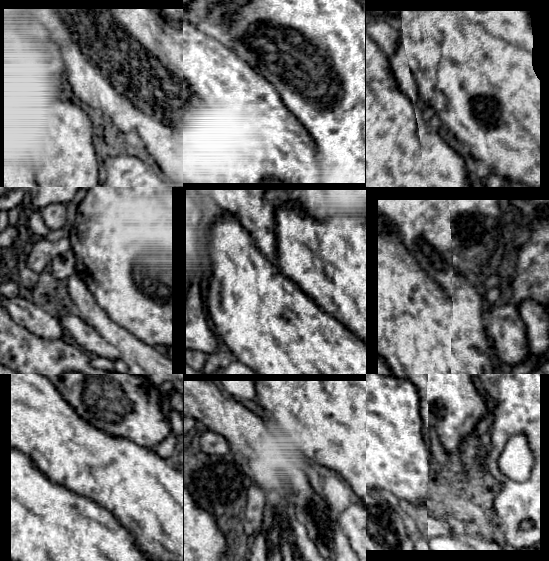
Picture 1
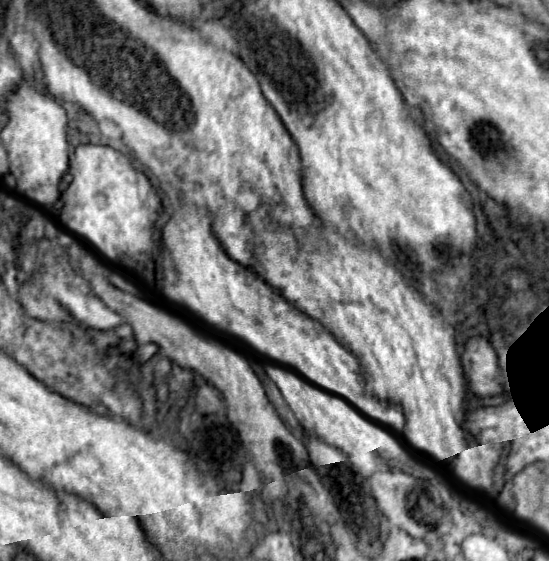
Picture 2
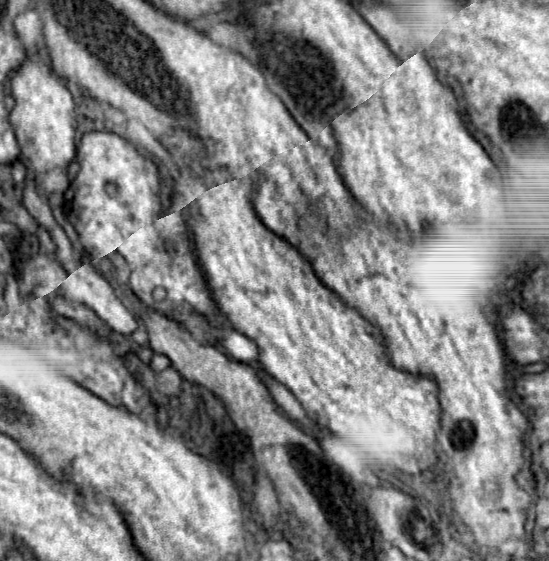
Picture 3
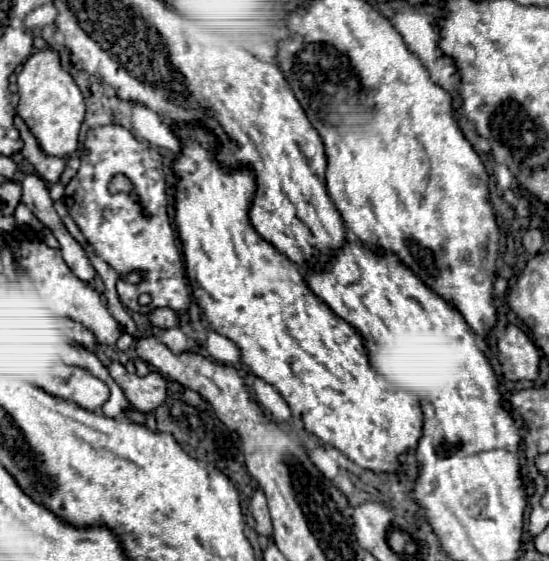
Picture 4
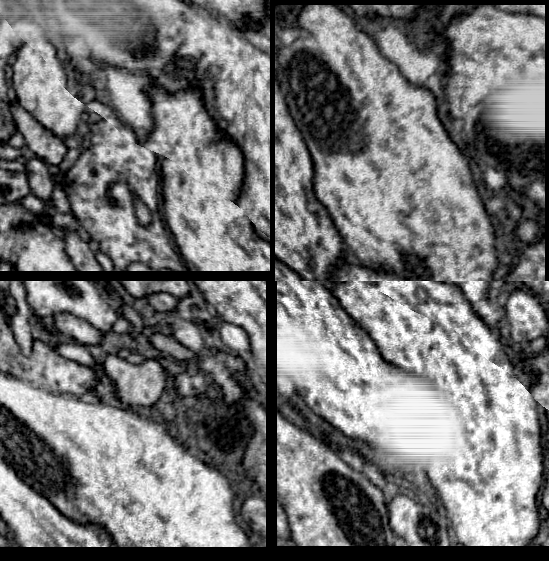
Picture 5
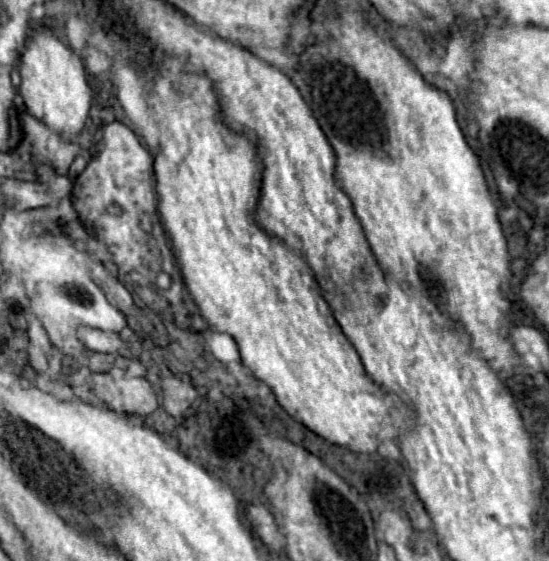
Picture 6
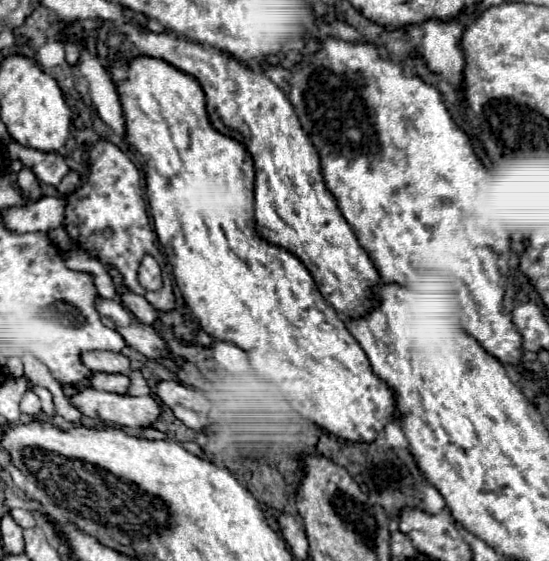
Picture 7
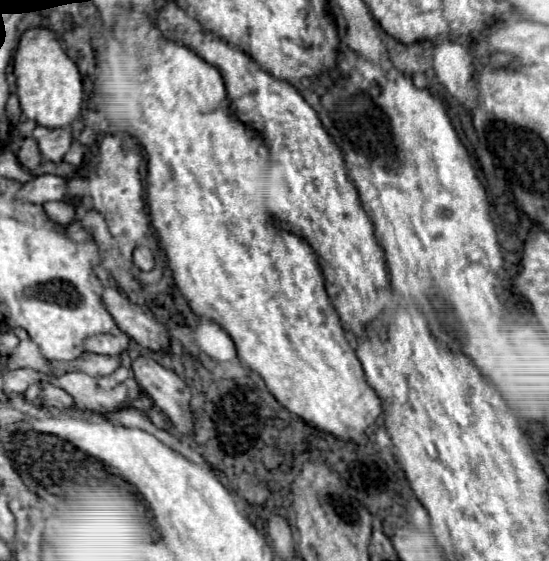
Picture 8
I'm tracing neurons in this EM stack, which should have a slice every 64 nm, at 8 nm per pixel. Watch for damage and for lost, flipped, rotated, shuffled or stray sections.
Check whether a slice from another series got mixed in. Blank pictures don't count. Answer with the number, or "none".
none

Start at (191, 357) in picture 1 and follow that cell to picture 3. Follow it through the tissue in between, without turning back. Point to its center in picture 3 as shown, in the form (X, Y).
(191, 320)

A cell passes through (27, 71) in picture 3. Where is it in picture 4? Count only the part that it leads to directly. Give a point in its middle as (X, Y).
(50, 101)

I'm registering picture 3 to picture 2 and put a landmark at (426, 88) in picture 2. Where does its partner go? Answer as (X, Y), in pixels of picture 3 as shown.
(458, 68)

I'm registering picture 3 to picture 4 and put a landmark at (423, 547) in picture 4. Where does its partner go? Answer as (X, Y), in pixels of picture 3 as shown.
(444, 538)

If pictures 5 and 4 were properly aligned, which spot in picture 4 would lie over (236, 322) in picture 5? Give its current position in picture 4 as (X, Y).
(223, 329)

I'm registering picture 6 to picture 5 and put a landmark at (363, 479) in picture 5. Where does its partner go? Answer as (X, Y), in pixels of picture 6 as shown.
(346, 486)

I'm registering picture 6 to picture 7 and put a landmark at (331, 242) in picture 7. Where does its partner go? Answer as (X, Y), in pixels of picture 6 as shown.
(342, 238)

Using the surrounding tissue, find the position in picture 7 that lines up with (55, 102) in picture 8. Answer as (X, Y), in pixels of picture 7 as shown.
(41, 121)

